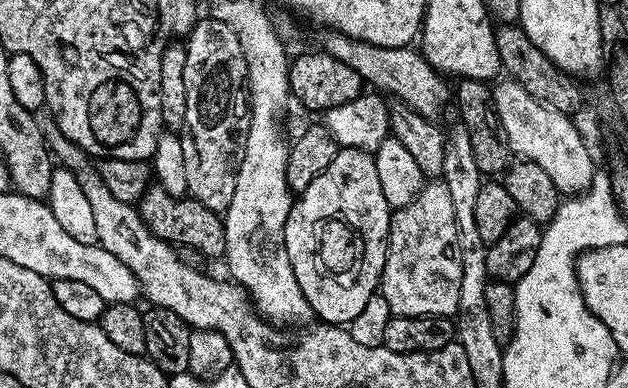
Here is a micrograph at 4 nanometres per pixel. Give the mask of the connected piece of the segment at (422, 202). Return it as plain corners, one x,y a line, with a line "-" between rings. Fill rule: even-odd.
440,181
426,182
419,197
415,197
411,205
398,207
392,212
379,294
387,301
393,315
406,315
407,317
448,315
453,317
456,316
459,305
459,281
462,277
455,209
451,209
451,197
447,193
447,185

